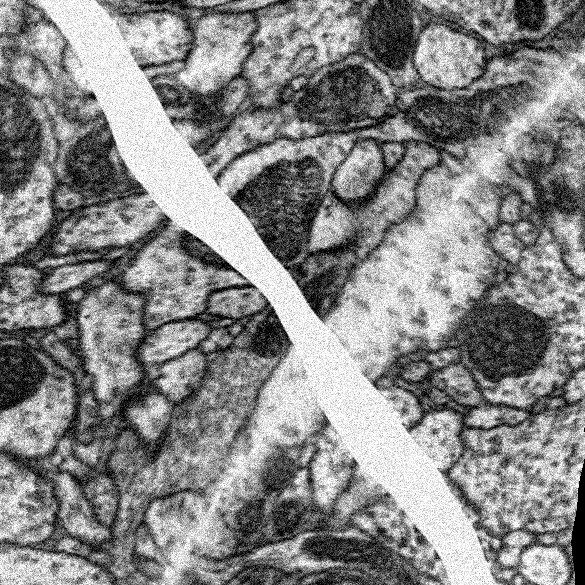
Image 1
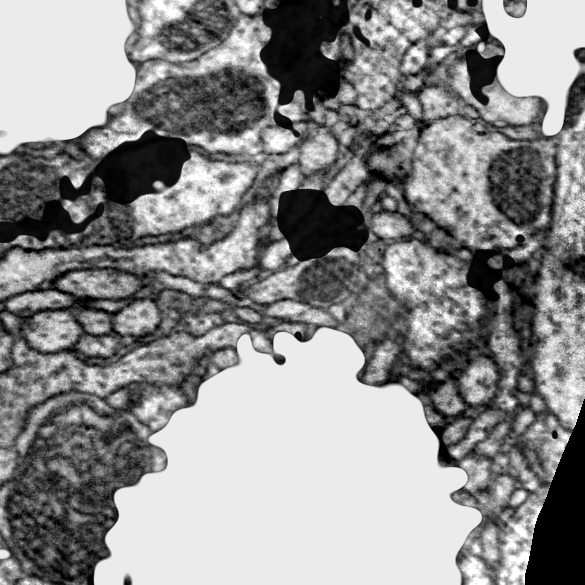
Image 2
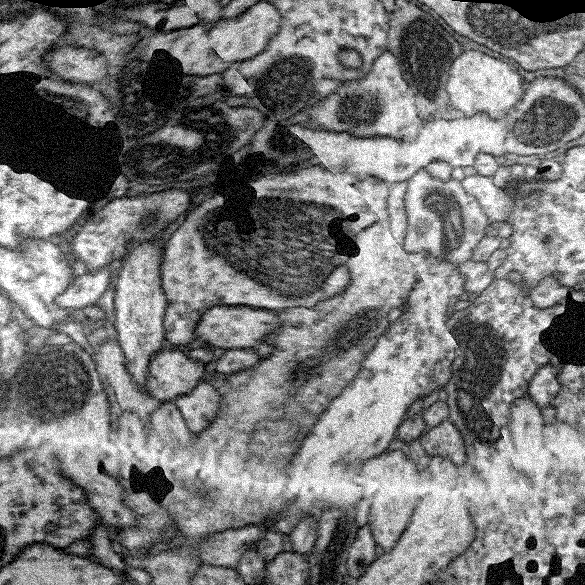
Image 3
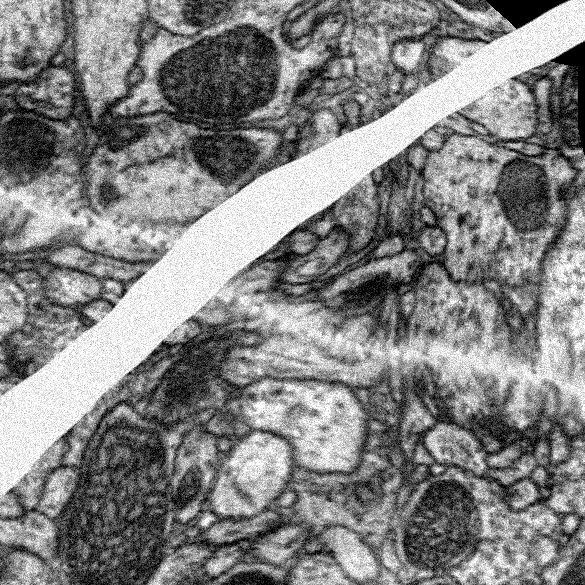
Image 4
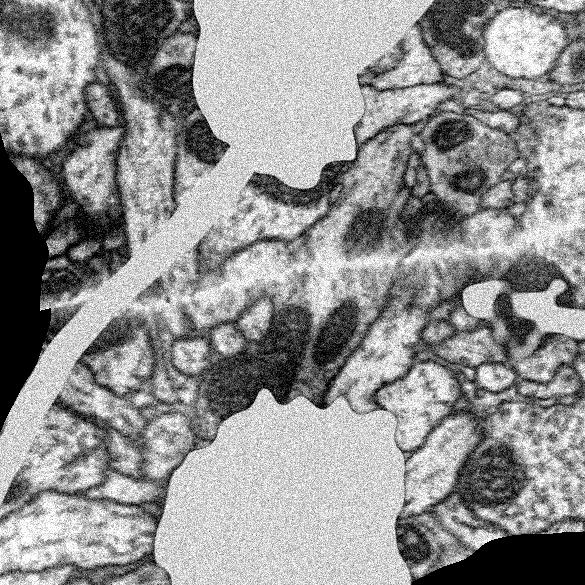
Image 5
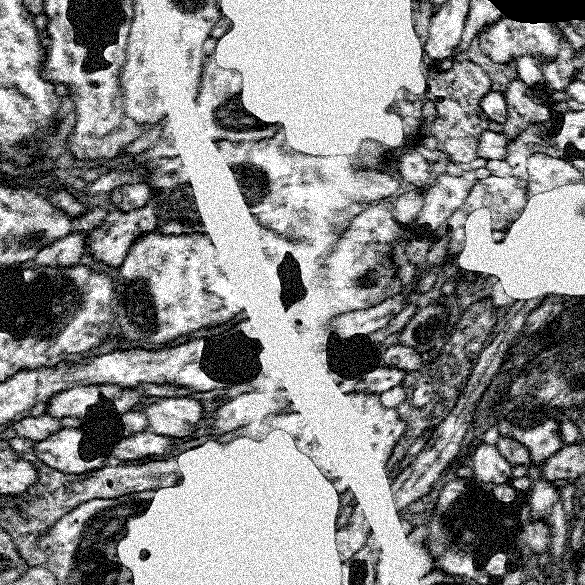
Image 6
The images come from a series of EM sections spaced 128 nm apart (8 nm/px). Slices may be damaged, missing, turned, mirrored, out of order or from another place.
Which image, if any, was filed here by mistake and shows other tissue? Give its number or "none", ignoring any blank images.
none

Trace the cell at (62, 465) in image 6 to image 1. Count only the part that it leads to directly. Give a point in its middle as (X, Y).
(178, 337)

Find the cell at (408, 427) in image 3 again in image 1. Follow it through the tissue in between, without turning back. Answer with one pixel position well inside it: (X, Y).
(415, 373)

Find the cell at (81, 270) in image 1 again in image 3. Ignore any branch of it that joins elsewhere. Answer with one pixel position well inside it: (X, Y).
(85, 290)

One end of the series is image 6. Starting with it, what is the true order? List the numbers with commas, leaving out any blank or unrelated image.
6, 2, 4, 5, 3, 1

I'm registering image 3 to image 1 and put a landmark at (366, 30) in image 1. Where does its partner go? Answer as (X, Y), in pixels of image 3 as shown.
(397, 38)

